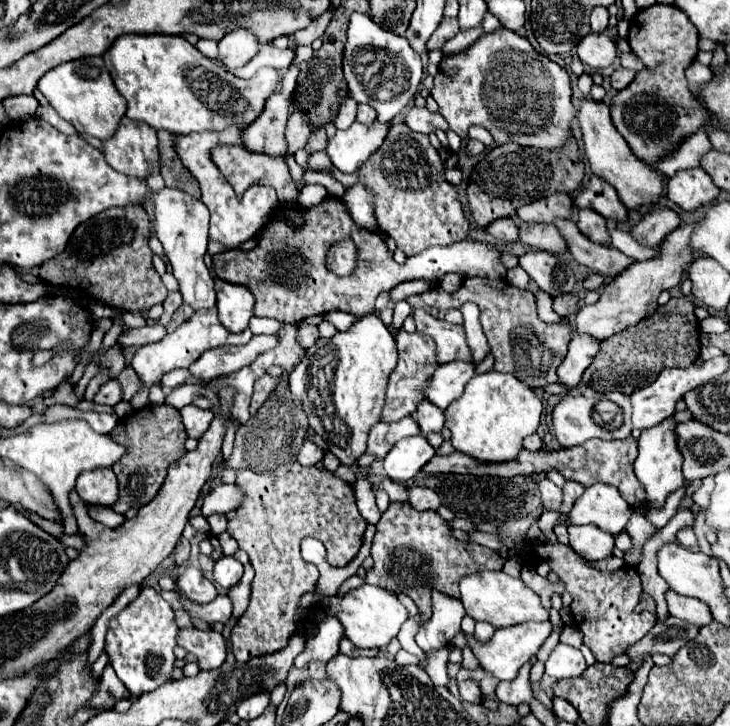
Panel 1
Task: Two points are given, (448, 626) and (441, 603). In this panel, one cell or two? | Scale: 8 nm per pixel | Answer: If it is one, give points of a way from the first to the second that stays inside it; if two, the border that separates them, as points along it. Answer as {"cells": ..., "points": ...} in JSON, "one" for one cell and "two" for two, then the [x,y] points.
{"cells":"one","points":[[446,615]]}

